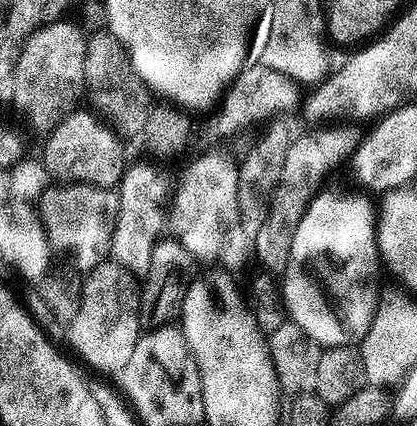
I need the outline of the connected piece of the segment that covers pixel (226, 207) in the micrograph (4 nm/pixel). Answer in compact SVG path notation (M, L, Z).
M204 154L194 159L170 202L170 230L172 226L181 248L196 258L215 263L223 237L230 227L237 225L239 216L237 163L224 154Z

